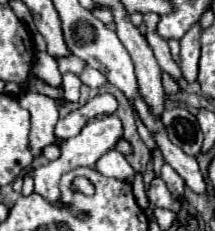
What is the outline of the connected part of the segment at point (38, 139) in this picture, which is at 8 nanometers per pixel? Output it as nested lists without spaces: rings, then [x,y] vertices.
[[[23,90],[19,94],[19,104],[29,110],[31,114],[31,132],[29,132],[29,146],[33,156],[39,156],[47,144],[57,142],[53,128],[57,124],[59,108],[51,96],[39,94],[35,90]]]

